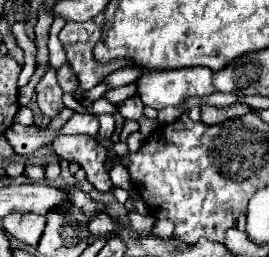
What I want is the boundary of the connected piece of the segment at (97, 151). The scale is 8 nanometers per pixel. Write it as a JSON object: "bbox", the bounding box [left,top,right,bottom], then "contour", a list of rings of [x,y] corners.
{"bbox":[52,135,110,192],"contour":[[[60,135],[52,141],[52,149],[66,161],[78,161],[86,171],[86,179],[101,192],[110,192],[108,150],[90,135]]]}

